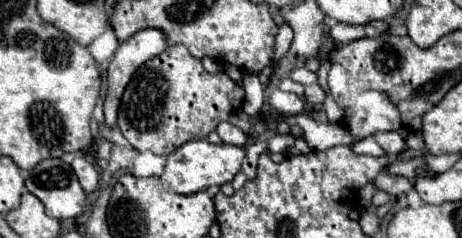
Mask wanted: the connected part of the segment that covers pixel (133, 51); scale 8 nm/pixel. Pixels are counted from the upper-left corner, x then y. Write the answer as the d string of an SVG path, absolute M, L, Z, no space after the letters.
M143 29L135 33L131 39L121 43L109 63L107 69L107 95L105 95L105 121L107 127L117 127L117 109L119 101L123 97L123 91L127 83L131 81L133 73L143 65L145 61L157 57L167 49L165 37L157 29Z

